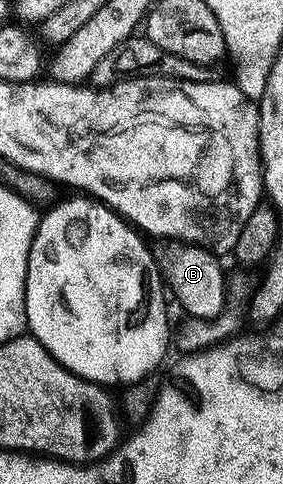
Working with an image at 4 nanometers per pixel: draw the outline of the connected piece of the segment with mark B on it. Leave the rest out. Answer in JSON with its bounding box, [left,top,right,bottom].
[153,240,229,318]

